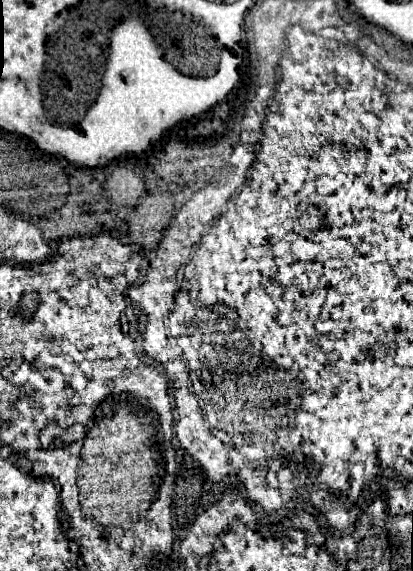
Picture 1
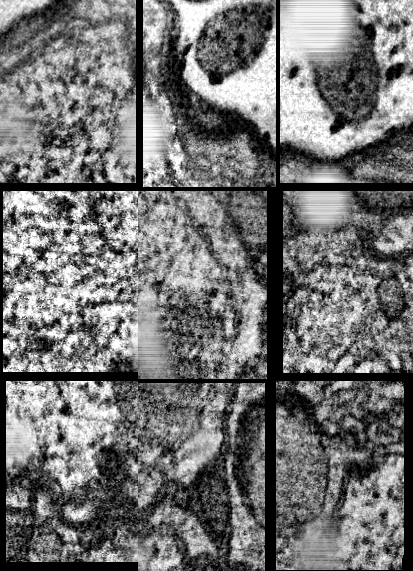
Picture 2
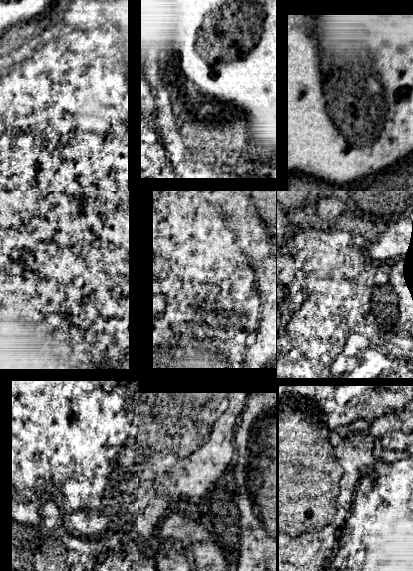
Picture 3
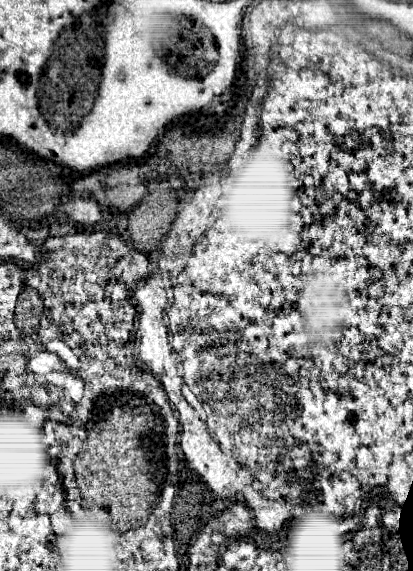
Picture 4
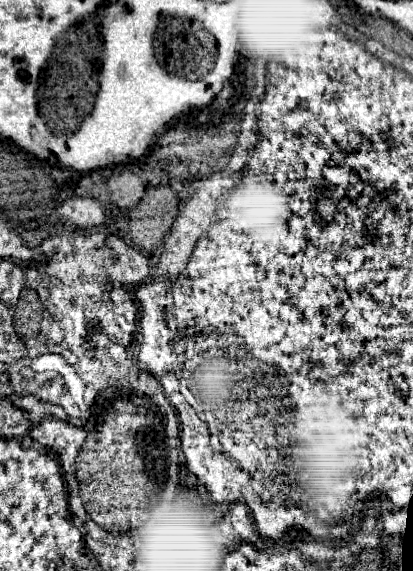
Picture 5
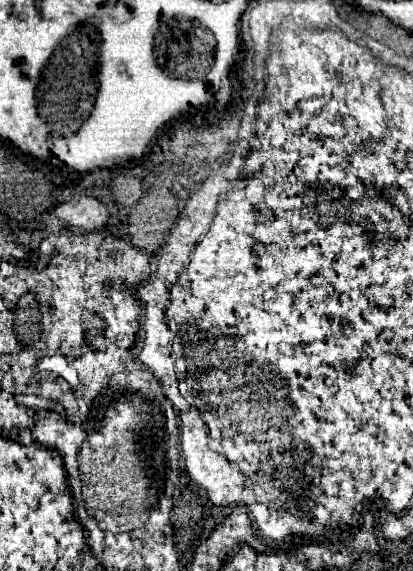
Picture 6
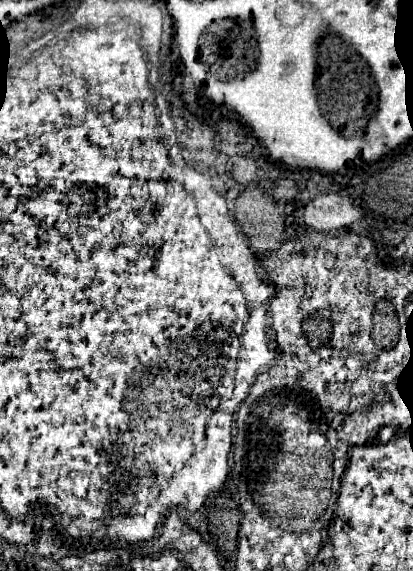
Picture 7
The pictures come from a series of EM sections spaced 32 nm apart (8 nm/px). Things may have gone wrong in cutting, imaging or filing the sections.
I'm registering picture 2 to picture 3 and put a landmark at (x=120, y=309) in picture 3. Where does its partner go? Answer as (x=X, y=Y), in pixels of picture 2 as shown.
(x=131, y=312)

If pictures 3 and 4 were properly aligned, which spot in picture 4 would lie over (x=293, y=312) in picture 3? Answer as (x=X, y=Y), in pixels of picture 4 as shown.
(x=120, y=315)

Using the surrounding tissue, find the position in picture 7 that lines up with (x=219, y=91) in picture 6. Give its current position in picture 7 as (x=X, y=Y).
(x=193, y=91)

